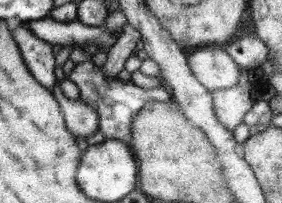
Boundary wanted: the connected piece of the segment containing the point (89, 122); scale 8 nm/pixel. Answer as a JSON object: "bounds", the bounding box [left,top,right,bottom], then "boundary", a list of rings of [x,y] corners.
{"bounds":[52,83,98,139],"boundary":[[[59,83],[52,91],[57,97],[57,100],[62,104],[62,111],[65,113],[66,126],[80,139],[85,139],[85,136],[91,135],[98,131],[97,112],[83,103],[80,99],[69,99],[65,97]]]}

